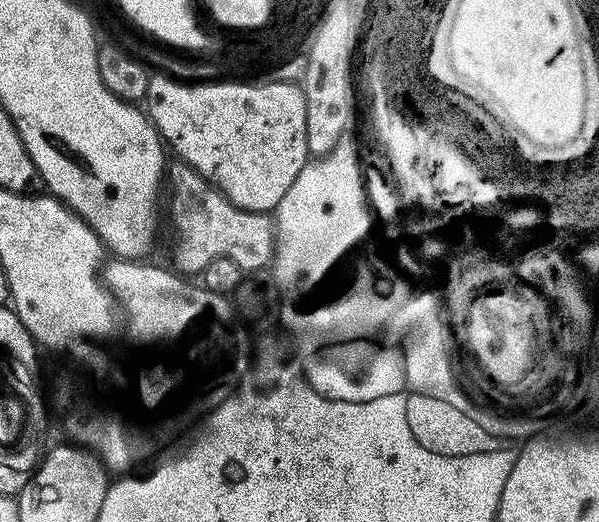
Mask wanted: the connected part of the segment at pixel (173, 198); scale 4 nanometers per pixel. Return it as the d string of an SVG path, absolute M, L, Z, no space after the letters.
M175 161L175 164L170 164L169 170L165 175L165 211L171 214L171 259L170 262L174 264L180 272L191 273L187 271L195 271L195 273L201 273L205 269L205 265L209 265L209 261L213 261L217 257L229 257L229 261L237 261L237 265L243 267L244 272L253 272L259 268L266 268L271 262L271 256L273 254L273 236L275 234L275 224L270 214L261 211L246 211L245 209L233 205L233 201L229 201L223 196L222 193L205 177L201 177L201 173L197 173L188 164L182 161Z

